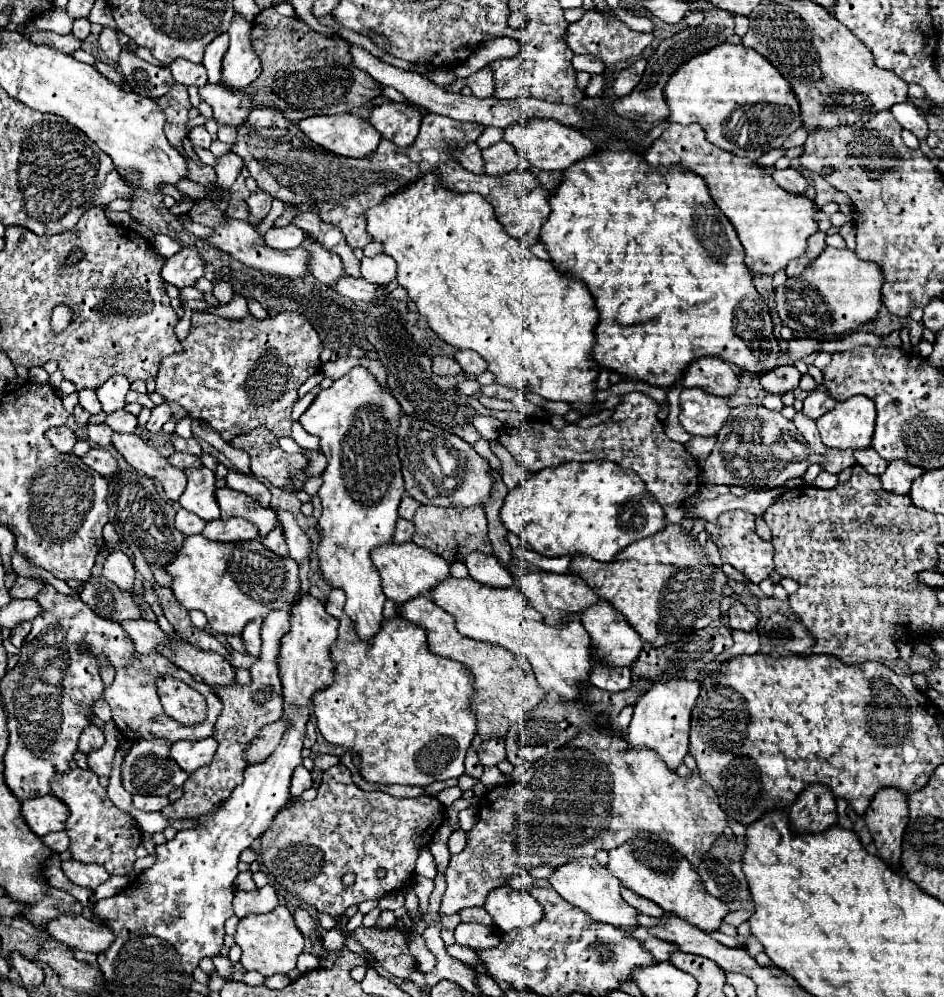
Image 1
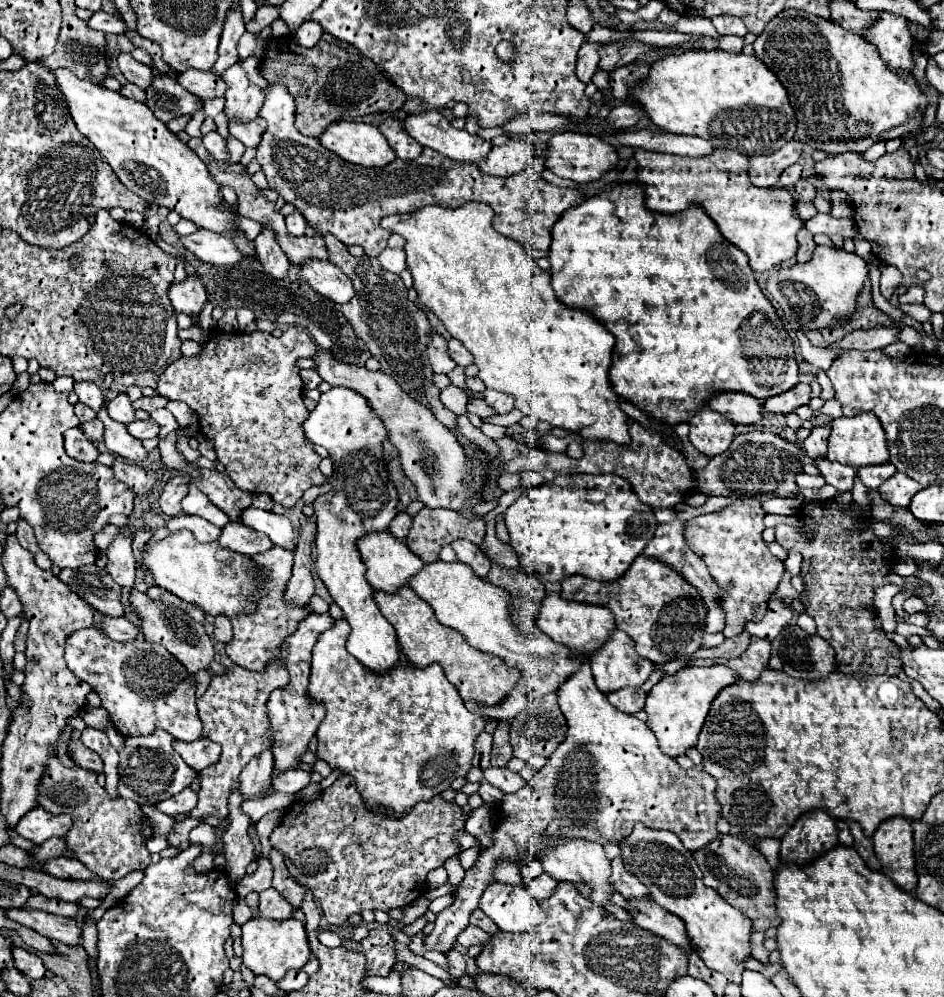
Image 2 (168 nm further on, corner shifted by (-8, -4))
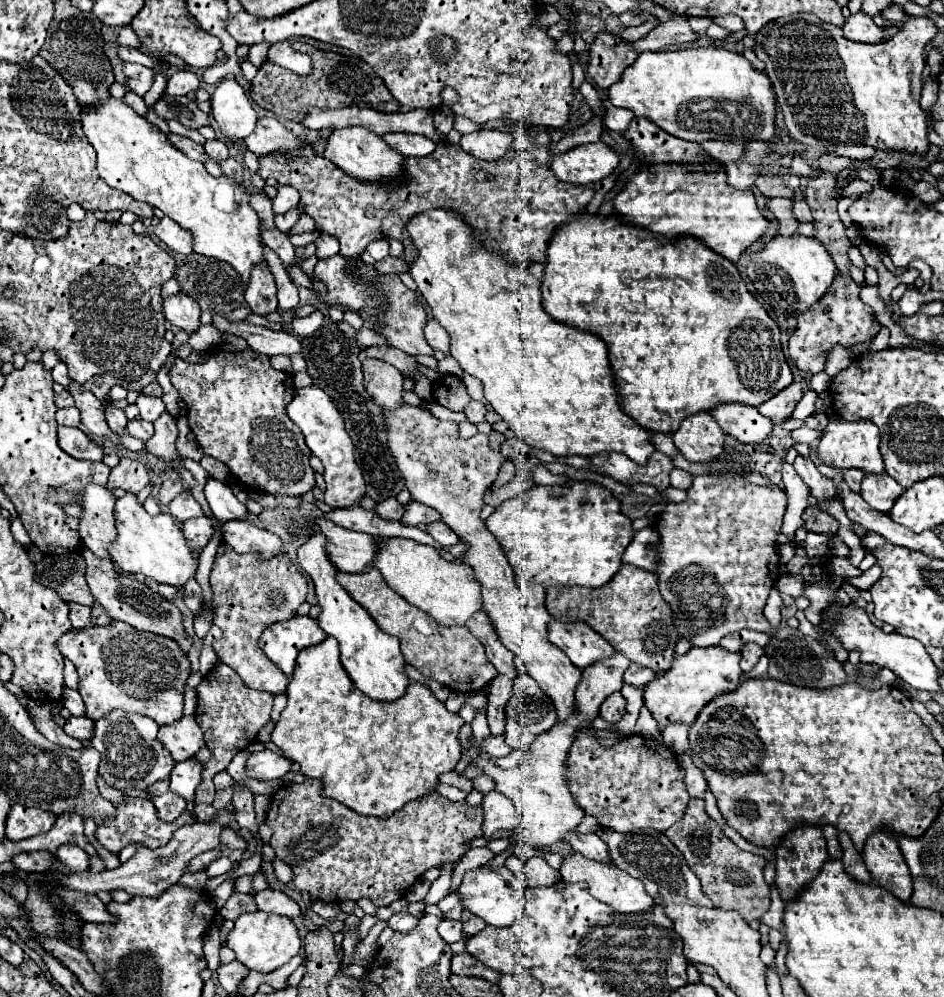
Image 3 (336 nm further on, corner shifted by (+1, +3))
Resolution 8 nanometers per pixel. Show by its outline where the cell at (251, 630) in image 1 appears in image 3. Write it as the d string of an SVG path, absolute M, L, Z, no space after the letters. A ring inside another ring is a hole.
M222 543L210 573L210 585L214 591L214 625L222 629L222 639L212 645L218 659L238 671L246 685L274 695L284 693L288 679L282 677L280 669L266 657L266 653L262 653L258 641L272 623L296 615L298 607L306 601L308 581L286 553L262 559L256 553L236 553Z

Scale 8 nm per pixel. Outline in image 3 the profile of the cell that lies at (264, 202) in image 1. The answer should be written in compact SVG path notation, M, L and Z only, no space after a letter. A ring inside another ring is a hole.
M254 265L248 287L246 287L246 301L250 309L258 315L266 315L270 311L278 309L278 299L276 299L276 283L274 275L266 265Z

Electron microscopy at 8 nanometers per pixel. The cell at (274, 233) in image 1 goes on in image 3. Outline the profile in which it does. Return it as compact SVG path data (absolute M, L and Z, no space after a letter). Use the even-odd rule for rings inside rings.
M278 185L278 195L272 199L272 205L274 205L274 213L276 215L284 215L288 213L290 209L294 209L298 205L300 197L298 197L298 191L290 185Z

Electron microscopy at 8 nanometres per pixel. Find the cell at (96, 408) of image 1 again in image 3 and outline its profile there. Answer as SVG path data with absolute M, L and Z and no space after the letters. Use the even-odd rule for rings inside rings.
M58 363L58 365L52 369L52 379L54 379L56 383L64 385L64 387L72 385L72 379L70 379L70 375L68 375L68 369L66 369L66 365L64 365L64 363Z

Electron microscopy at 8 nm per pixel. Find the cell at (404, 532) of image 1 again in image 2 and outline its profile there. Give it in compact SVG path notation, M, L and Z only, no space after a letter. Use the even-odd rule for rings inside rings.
M399 512L395 516L395 520L391 520L391 534L399 540L405 540L407 534L409 534L409 528L411 528L411 516L407 512Z

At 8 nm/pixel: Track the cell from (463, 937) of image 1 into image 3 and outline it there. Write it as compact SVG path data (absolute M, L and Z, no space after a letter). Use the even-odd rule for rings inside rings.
M444 919L442 921L442 927L438 929L438 933L442 935L442 939L446 943L456 943L460 941L464 935L462 935L462 925L460 921L450 921L450 919Z

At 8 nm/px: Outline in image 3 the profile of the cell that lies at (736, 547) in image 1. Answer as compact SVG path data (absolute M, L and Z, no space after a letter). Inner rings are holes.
M698 475L688 489L684 503L668 503L656 517L654 527L660 533L658 545L658 581L662 597L672 605L676 613L676 627L680 637L690 637L696 647L716 645L722 637L740 631L754 629L770 633L770 623L762 609L768 593L780 577L780 563L776 551L776 531L780 531L786 511L786 493L776 487L754 485L748 481L732 481L714 475Z

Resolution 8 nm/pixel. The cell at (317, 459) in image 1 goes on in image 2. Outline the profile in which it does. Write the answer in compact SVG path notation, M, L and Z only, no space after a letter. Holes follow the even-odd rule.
M291 326L281 338L265 332L253 334L223 334L213 330L203 344L203 352L193 358L179 358L169 364L159 378L157 392L169 400L185 402L197 416L201 434L213 444L217 460L225 466L229 478L251 494L269 494L277 504L291 508L311 486L321 486L327 478L319 472L319 454L313 450L303 432L303 420L309 416L303 404L303 382L295 360L311 358L317 352L317 344L311 336Z

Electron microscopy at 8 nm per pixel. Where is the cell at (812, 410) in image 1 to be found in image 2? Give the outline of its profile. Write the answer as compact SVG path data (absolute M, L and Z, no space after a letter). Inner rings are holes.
M819 426L811 430L811 436L803 442L803 448L807 452L807 456L815 462L819 460L819 456L825 456L827 452L827 438L829 438L831 428L829 426Z

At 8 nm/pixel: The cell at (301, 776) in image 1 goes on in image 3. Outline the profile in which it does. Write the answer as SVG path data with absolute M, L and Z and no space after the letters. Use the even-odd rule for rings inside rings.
M260 751L260 753L252 753L248 763L246 763L246 773L252 779L260 779L260 781L268 781L268 779L280 779L284 777L292 767L292 761L288 761L282 755L276 755L272 751Z

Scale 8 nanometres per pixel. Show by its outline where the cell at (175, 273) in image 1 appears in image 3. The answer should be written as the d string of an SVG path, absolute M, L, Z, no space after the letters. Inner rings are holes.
M176 293L164 299L164 317L174 327L194 333L200 327L200 305L188 293Z

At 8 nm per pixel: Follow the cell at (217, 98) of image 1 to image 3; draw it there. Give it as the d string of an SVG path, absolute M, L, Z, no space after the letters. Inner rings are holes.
M260 117L254 131L244 139L244 145L256 155L268 155L274 151L296 149L298 137L294 137L276 117Z

